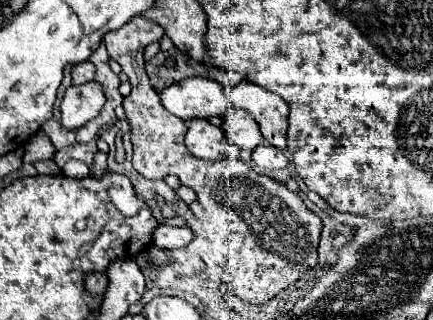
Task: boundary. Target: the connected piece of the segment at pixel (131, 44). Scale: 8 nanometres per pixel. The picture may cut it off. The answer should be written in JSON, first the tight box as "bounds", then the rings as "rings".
{"bounds":[103,16,323,304],"rings":[[[135,16],[119,30],[107,32],[103,38],[109,58],[121,64],[133,86],[131,94],[123,100],[127,120],[131,124],[131,142],[135,146],[133,166],[131,161],[125,161],[119,164],[119,171],[137,177],[141,174],[149,180],[161,180],[167,174],[179,176],[181,184],[191,188],[197,194],[199,204],[205,208],[203,223],[199,220],[201,226],[195,226],[197,234],[192,240],[199,250],[199,256],[203,254],[203,238],[219,238],[219,232],[212,232],[212,219],[223,218],[229,234],[223,236],[223,240],[205,240],[207,254],[213,256],[231,276],[233,290],[241,300],[247,300],[249,304],[267,302],[315,266],[319,232],[323,224],[295,192],[287,190],[281,182],[269,176],[257,174],[245,162],[195,160],[185,150],[185,122],[163,108],[157,90],[149,84],[145,60],[141,60],[145,46],[159,42],[163,34],[165,30],[159,24],[143,16]]]}

